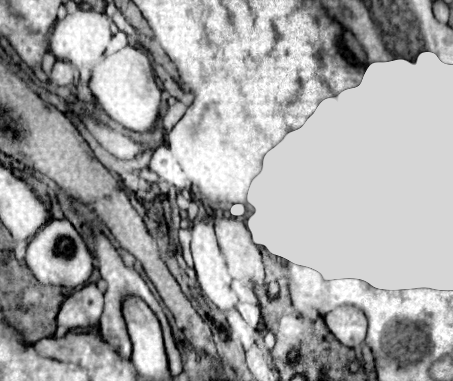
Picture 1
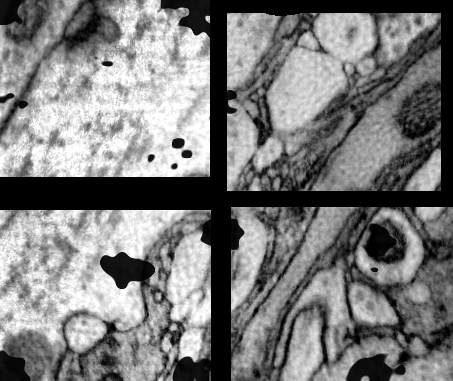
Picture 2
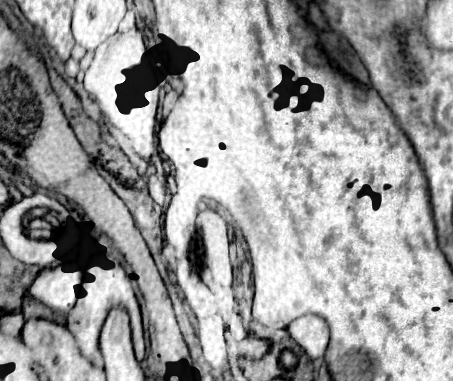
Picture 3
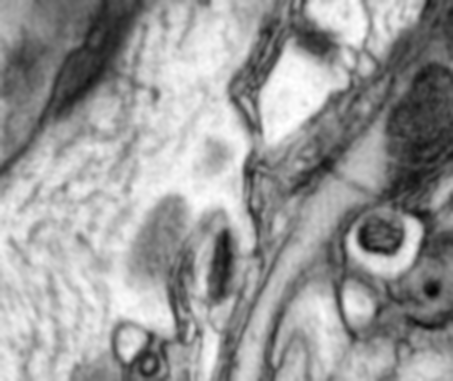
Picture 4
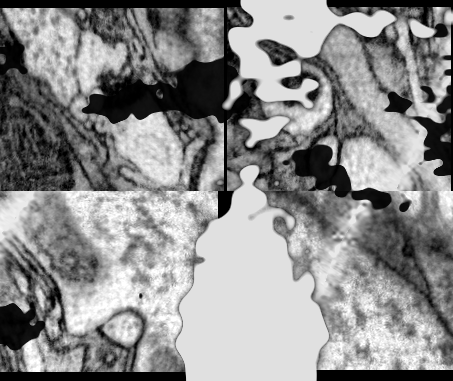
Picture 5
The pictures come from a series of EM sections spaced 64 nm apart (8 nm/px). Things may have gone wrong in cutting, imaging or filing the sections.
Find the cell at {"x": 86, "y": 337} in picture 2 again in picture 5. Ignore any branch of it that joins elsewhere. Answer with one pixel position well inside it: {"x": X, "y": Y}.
{"x": 126, "y": 329}

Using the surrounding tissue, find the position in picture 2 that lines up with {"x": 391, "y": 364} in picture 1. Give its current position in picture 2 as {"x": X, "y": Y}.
{"x": 39, "y": 367}

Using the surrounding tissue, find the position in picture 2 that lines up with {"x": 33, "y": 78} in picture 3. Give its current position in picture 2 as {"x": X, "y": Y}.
{"x": 409, "y": 90}

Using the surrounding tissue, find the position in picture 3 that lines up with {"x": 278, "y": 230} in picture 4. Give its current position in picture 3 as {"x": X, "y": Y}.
{"x": 145, "y": 223}

